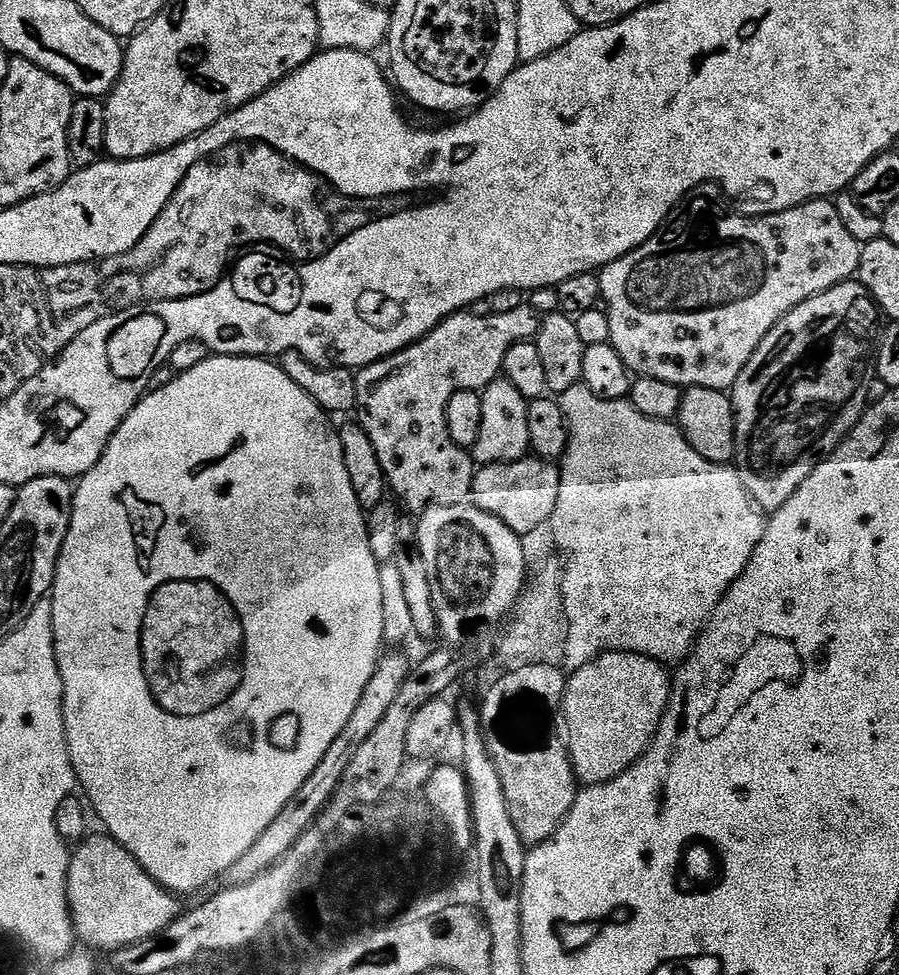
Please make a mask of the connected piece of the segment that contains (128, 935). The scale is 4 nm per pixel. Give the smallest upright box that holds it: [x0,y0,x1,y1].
[68,834,177,954]

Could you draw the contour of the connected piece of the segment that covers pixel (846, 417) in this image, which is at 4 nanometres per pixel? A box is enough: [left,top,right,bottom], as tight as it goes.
[730,279,878,514]

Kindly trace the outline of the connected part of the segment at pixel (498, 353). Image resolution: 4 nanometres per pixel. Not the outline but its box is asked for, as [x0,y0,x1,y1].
[355,307,538,514]

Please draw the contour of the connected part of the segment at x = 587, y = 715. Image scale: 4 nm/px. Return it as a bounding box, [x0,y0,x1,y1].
[564,652,672,785]

